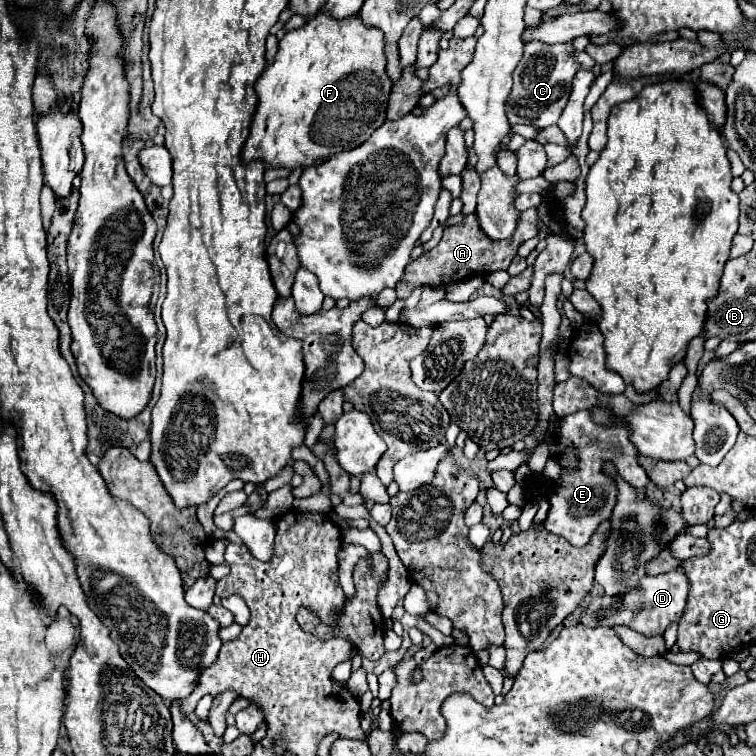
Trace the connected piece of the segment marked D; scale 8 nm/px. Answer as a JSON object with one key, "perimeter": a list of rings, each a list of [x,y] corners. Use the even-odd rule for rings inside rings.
{"perimeter":[[[683,568],[659,574],[659,576],[645,576],[641,578],[641,586],[637,590],[629,590],[629,594],[617,596],[597,596],[589,602],[589,606],[581,612],[579,624],[583,626],[629,626],[631,630],[643,634],[643,636],[659,636],[667,630],[669,624],[679,622],[681,614],[687,606],[687,594],[689,594],[689,580],[685,578]]]}

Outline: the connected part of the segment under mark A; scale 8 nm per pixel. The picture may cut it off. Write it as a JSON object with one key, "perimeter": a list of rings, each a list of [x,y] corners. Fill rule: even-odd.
{"perimeter":[[[529,208],[517,220],[517,230],[513,232],[511,238],[491,240],[481,232],[475,214],[469,214],[469,216],[465,216],[465,220],[461,224],[455,224],[453,228],[445,228],[441,242],[433,250],[421,254],[417,260],[409,262],[409,266],[405,268],[405,278],[403,278],[403,282],[399,282],[395,286],[395,292],[399,298],[405,300],[413,292],[415,286],[445,286],[445,284],[461,282],[473,274],[489,274],[495,270],[507,270],[513,256],[517,254],[517,248],[525,240],[535,238],[539,234],[537,226],[539,226],[537,208]]]}

